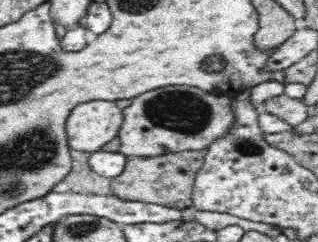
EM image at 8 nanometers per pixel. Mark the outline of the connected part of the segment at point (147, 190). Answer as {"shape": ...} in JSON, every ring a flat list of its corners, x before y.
{"shape":[[202,150,167,153,149,158,128,158,123,172,112,178,112,195,124,201,156,204,177,210,189,208,193,205,195,177,203,166,204,158,205,152]]}

